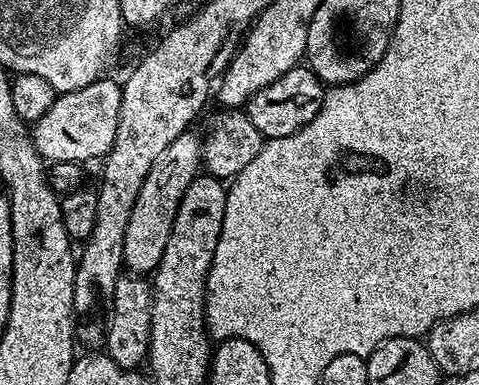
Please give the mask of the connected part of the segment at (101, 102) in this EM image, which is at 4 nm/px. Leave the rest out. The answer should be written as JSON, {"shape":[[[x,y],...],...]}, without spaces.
{"shape":[[[99,79],[88,83],[88,87],[80,87],[76,91],[60,93],[52,107],[39,121],[33,122],[32,136],[36,151],[47,163],[55,161],[76,161],[85,163],[105,158],[109,153],[112,143],[116,139],[116,127],[120,123],[120,103],[122,102],[122,85],[119,82]]]}

